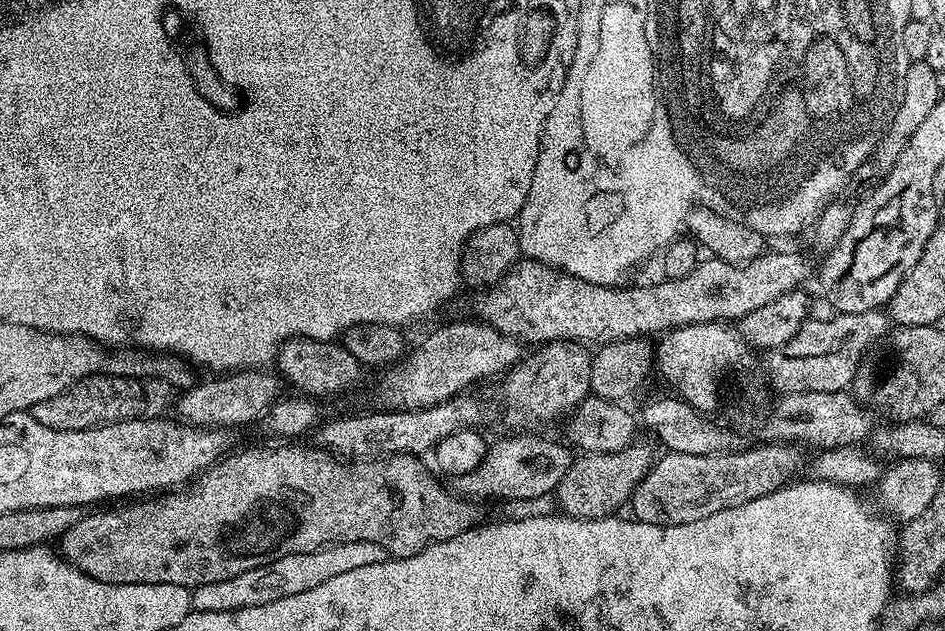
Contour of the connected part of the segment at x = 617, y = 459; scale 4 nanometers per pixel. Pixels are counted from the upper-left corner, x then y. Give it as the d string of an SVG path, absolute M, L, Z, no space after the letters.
M633 442L628 448L623 448L621 452L614 454L580 454L573 459L571 466L566 470L560 485L556 487L554 499L558 505L559 511L566 516L572 516L575 520L600 520L603 516L610 516L619 513L620 507L627 505L632 498L632 492L642 482L642 478L654 463L652 448L648 444Z

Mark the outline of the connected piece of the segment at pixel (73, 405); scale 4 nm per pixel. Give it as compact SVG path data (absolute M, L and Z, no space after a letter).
M111 374L82 377L62 390L62 394L38 402L30 411L39 424L50 426L50 430L86 430L102 424L117 424L120 420L134 420L143 417L148 408L148 396L140 384L143 383L139 379Z

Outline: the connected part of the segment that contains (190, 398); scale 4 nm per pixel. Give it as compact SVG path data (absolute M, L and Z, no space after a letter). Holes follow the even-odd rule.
M241 370L235 374L226 374L221 378L208 378L205 384L196 382L179 393L175 415L183 423L193 428L214 428L229 430L242 424L267 417L269 408L281 399L281 381L268 373L268 370ZM280 383L280 384L279 384ZM180 415L180 416L179 416Z

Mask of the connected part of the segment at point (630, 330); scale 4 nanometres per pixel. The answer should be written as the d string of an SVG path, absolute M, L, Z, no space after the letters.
M769 252L761 254L756 260L741 266L717 258L704 258L684 278L664 278L661 279L661 284L652 284L649 288L603 288L600 284L582 282L565 272L548 268L537 260L525 259L517 263L502 286L493 287L489 296L481 298L478 316L483 323L491 324L512 339L525 345L532 344L531 346L548 344L552 340L575 340L585 346L603 346L619 340L648 338L651 337L651 332L663 334L674 328L684 328L688 324L738 322L746 314L750 314L750 310L758 310L774 302L774 298L782 298L782 294L797 291L804 286L812 272L811 262L800 252L768 254Z

